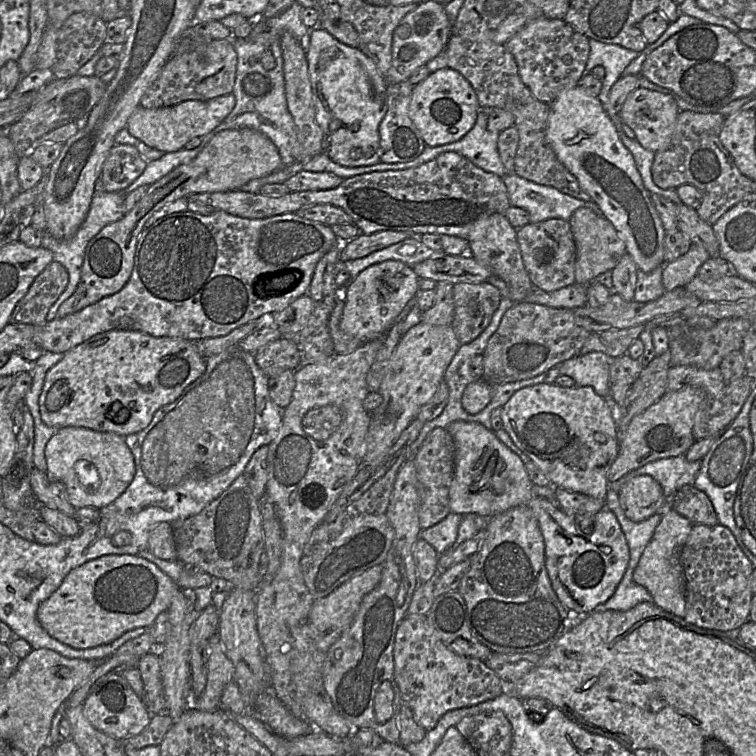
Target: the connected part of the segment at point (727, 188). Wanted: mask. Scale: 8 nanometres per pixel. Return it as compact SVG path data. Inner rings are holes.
M692 110L680 111L669 147L664 151L655 153L651 168L652 179L661 189L676 189L684 184L697 188L702 195L701 204L696 209L697 213L702 220L710 225L713 225L730 208L739 203L746 194L751 193L754 182L739 171L731 154L719 139L724 121L725 116L719 112L699 113Z

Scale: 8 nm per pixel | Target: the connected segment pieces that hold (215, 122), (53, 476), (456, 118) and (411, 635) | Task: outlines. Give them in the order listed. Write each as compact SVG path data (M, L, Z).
M233 93L209 100L189 100L171 107L147 109L138 106L127 122L129 133L149 147L164 153L177 152L195 137L203 137L215 129L234 109Z
M68 426L59 428L45 447L46 474L50 480L64 484L67 499L76 509L101 509L118 498L135 474L133 455L123 436L88 428Z
M449 67L430 73L414 85L409 103L409 117L419 130L426 146L439 146L460 140L475 125L479 110L477 95L471 84Z
M408 615L399 624L393 650L394 678L402 705L409 707L425 731L432 730L448 711L474 706L507 691L484 661L455 654L441 641L427 615Z

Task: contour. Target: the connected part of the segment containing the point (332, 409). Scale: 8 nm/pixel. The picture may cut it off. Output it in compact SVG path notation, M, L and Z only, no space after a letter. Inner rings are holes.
M334 404L309 410L302 419L302 429L316 441L328 439L339 428L342 411Z

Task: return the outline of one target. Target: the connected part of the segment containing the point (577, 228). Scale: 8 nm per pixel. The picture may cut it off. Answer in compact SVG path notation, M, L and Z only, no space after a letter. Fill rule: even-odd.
M590 208L576 209L569 219L569 224L576 245L575 284L591 283L601 273L612 271L626 253L625 243L613 224Z

